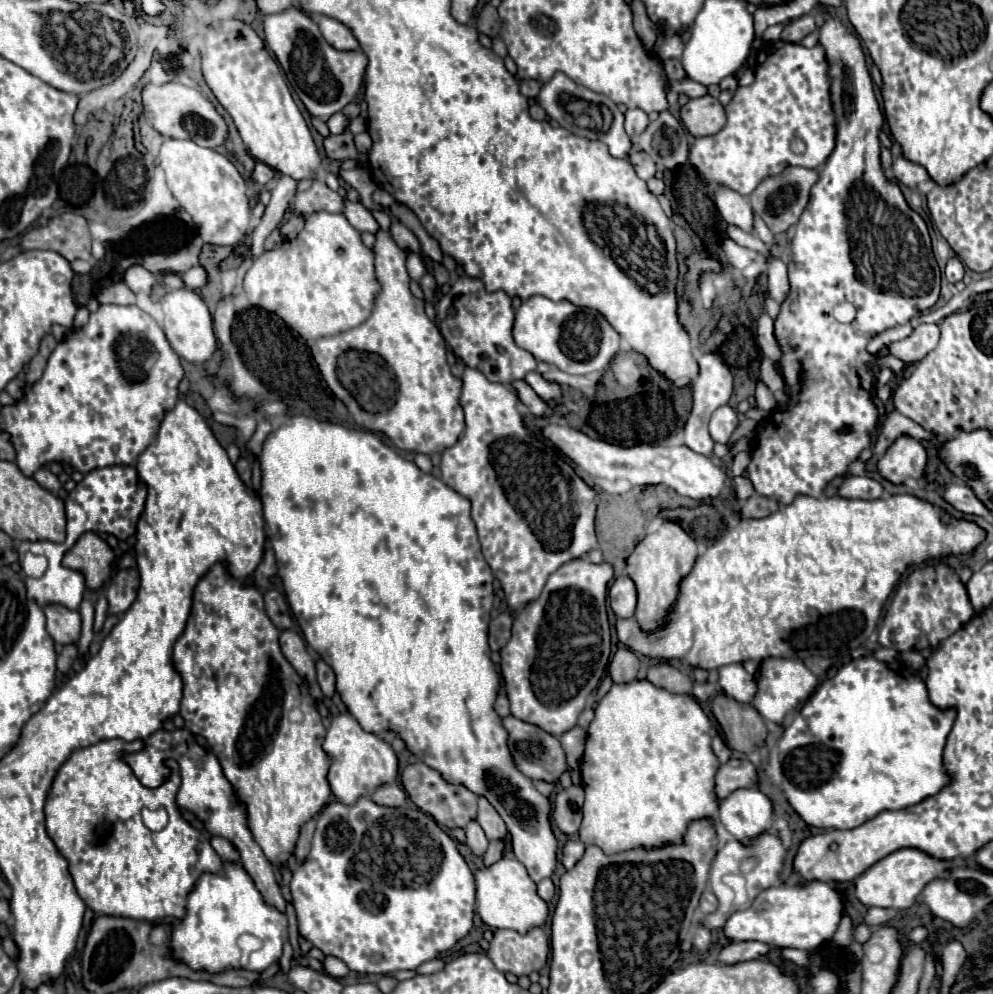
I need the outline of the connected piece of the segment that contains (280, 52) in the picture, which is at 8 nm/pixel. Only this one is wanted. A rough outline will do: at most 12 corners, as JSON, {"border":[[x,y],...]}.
{"border":[[292,6],[264,16],[266,44],[312,116],[358,98],[364,52],[332,48]]}

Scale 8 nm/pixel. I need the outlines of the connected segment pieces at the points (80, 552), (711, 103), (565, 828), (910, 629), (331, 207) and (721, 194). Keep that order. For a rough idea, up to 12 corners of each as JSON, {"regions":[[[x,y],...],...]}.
{"regions":[[[94,532],[80,536],[64,566],[98,590],[110,580],[112,548]],[[716,98],[682,106],[680,120],[694,138],[720,132],[726,114]],[[582,786],[562,788],[552,804],[554,824],[568,836],[582,822]],[[946,562],[896,588],[878,638],[928,650],[974,616]],[[324,180],[298,192],[292,216],[344,212],[344,198]],[[718,186],[714,204],[720,216],[746,232],[754,230],[748,200]]]}

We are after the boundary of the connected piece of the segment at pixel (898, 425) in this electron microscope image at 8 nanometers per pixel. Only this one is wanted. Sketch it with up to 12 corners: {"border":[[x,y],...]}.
{"border":[[892,410],[876,432],[874,454],[880,456],[900,434],[928,440],[932,434]]}

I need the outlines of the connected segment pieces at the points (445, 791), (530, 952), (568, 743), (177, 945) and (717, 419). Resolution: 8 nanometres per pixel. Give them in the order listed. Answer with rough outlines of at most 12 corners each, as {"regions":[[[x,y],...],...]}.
{"regions":[[[424,762],[406,766],[412,802],[446,828],[476,816],[476,794]],[[496,930],[488,956],[500,972],[542,970],[548,936]],[[580,726],[560,736],[566,764],[578,770],[586,730]],[[240,860],[202,872],[172,926],[170,956],[200,972],[238,968],[238,936],[264,942],[266,970],[288,942]],[[724,404],[710,418],[710,436],[726,444],[738,412]]]}

